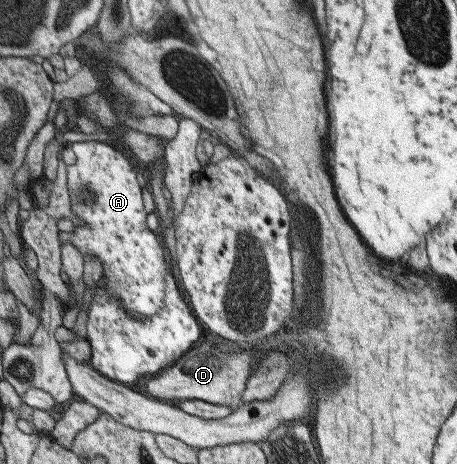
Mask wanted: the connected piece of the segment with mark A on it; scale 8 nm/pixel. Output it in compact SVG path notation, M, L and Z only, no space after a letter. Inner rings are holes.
M83 141L71 144L77 158L75 164L66 165L68 172L67 191L71 211L83 220L83 226L75 226L74 232L59 231L60 244L73 244L82 255L96 256L103 266L103 280L94 289L93 301L87 319L87 338L92 348L91 366L103 376L122 384L135 382L143 374L155 374L167 366L173 366L181 352L187 352L201 336L201 328L183 300L173 275L167 276L165 252L159 238L147 228L147 212L141 196L141 186L135 178L135 170L129 160L102 141ZM80 193L94 193L94 200L85 201Z

